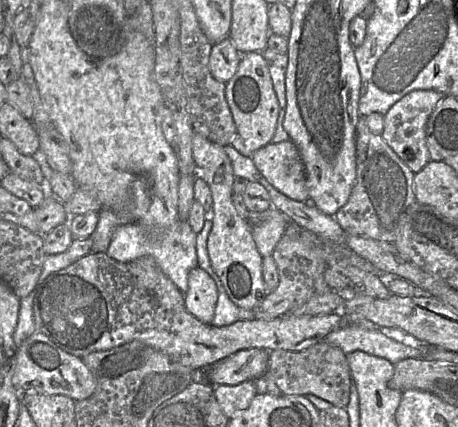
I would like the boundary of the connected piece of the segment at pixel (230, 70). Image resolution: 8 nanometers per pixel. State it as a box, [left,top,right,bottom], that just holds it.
[209,37,241,82]

